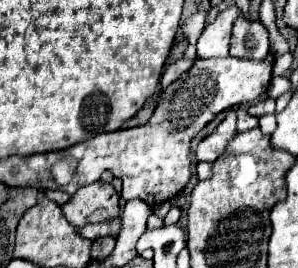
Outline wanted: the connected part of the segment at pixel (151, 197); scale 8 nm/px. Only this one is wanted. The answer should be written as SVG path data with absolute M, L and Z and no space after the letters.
M269 55L265 61L235 57L197 59L187 73L183 73L177 81L173 81L159 93L153 115L145 125L125 131L101 133L93 139L67 147L63 153L67 157L79 159L79 167L73 181L59 191L73 195L79 187L95 183L103 171L111 171L113 177L123 181L121 197L125 201L141 199L151 209L165 203L167 199L183 191L183 187L191 179L191 139L221 111L239 103L259 99L269 87L273 59L273 55Z

